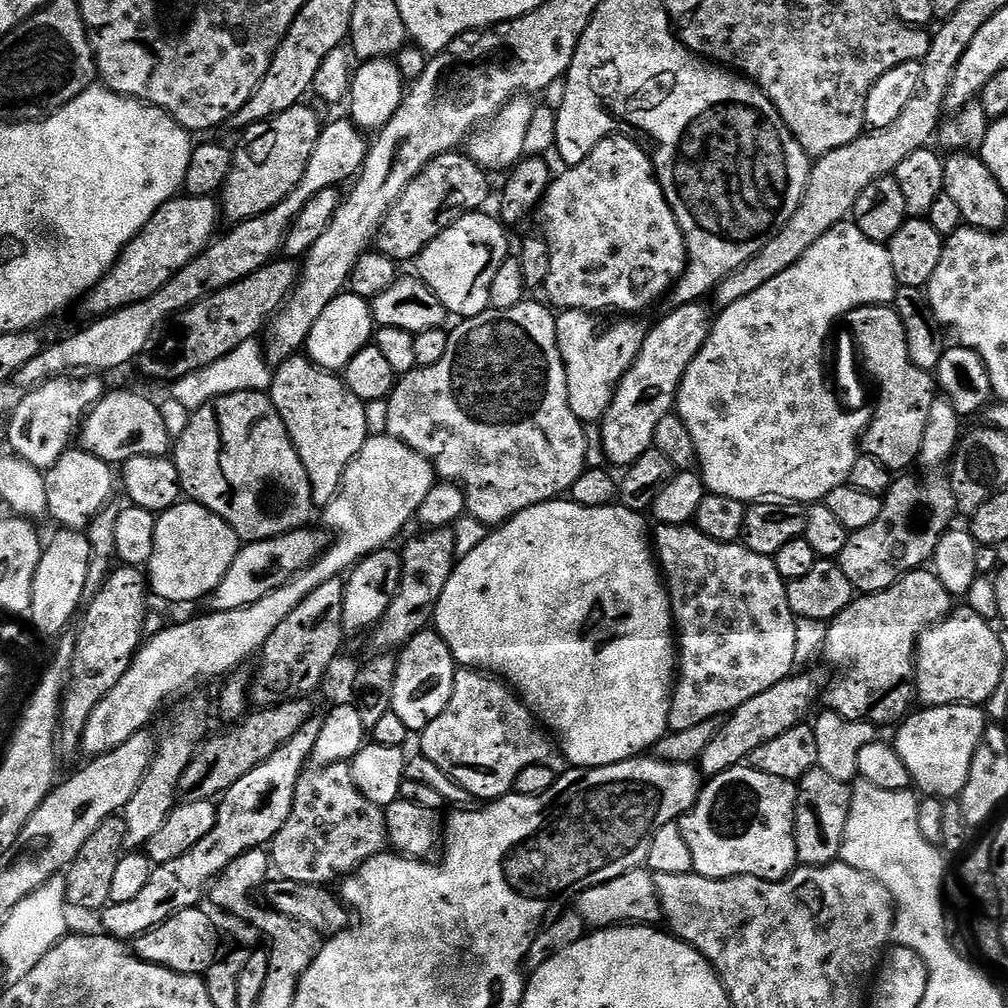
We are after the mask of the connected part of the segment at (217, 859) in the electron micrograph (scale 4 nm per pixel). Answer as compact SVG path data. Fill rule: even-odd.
M322 719L308 720L306 726L302 726L302 730L298 730L290 742L278 746L278 750L274 750L266 762L254 766L250 774L238 778L238 782L234 782L234 786L219 797L214 830L210 830L210 834L206 834L206 838L202 838L194 850L186 850L182 858L155 865L150 882L146 882L146 887L135 898L130 898L130 902L111 903L103 909L103 931L121 942L135 940L151 928L157 928L169 916L197 907L200 899L205 899L213 881L223 876L236 858L255 848L271 845L278 830L286 826L286 818L290 818L298 778L309 767L314 742L318 742L321 730Z

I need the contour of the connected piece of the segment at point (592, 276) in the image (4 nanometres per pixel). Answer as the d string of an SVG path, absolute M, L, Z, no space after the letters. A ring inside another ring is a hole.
M606 136L602 142L594 146L594 150L581 162L573 168L565 167L564 173L557 175L548 188L548 193L544 195L538 207L538 215L544 223L542 235L544 241L548 244L550 250L550 274L546 278L543 291L548 292L547 303L556 310L582 310L583 312L594 312L604 314L607 308L617 308L620 314L640 314L644 312L651 304L656 304L660 300L660 295L667 293L673 283L680 279L680 275L688 266L688 251L684 245L684 235L670 210L670 206L664 197L664 191L658 181L656 181L656 170L652 166L651 155L637 141L627 136Z

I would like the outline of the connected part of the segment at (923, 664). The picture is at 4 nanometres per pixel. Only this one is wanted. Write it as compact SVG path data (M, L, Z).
M967 606L953 607L952 611L937 624L931 624L916 640L916 699L923 707L937 708L951 704L987 705L1002 682L1002 666L1006 657L1002 654L1000 632L992 629L989 621L980 617Z

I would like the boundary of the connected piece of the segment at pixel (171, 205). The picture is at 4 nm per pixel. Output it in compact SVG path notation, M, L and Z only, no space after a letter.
M180 194L167 200L152 215L150 222L146 222L144 229L125 246L110 271L83 297L82 305L89 317L109 316L111 312L142 302L150 298L150 294L162 290L182 266L189 264L212 243L217 235L216 219L219 221L221 216L217 201L210 196Z

